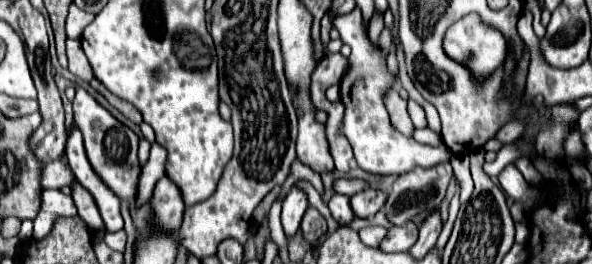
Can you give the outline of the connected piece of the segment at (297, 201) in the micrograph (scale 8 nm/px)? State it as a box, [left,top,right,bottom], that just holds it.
[282,188,308,238]

